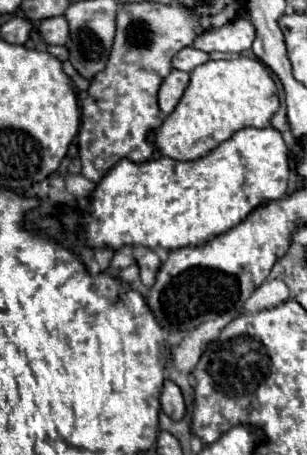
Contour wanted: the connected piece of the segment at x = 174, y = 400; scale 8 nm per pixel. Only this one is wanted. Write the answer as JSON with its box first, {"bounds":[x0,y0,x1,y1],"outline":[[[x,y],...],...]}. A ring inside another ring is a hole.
{"bounds":[160,380,186,420],"outline":[[[166,380],[164,382],[164,390],[162,390],[162,396],[160,396],[160,404],[162,404],[162,410],[172,418],[172,420],[182,420],[184,412],[186,412],[186,404],[184,404],[184,396],[180,392],[180,388]]]}

